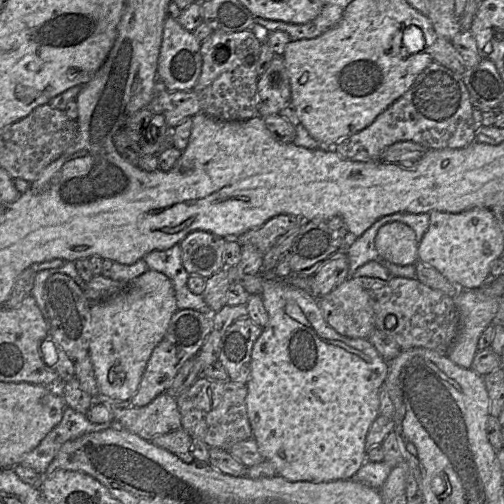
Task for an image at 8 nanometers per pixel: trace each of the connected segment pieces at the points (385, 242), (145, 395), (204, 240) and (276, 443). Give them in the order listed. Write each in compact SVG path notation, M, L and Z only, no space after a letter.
M402 222L383 225L375 238L378 255L401 266L414 265L419 260L418 244L414 230Z
M178 309L172 316L166 335L153 349L141 378L139 387L131 398L133 407L144 407L173 383L181 367L195 357L213 328L212 314L194 309Z
M193 231L180 243L182 265L189 275L205 279L226 267L223 260L226 240L206 231Z
M261 273L265 278L260 294L264 308L268 314L268 322L255 341L251 354L251 372L247 386L247 415L258 450L265 461L274 464L278 476L292 482L309 481L313 483L349 480L355 476L367 461L366 437L379 413L379 389L384 384L389 372L389 362L384 360L368 339L349 338L338 334L324 320L318 300L308 292L294 288L284 282L284 278L276 278L273 273Z

